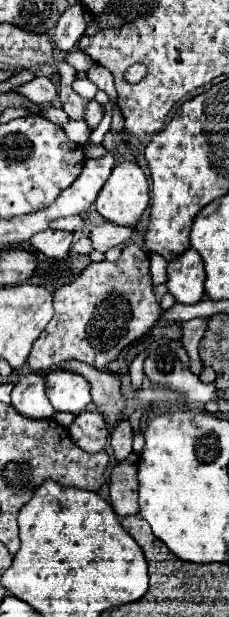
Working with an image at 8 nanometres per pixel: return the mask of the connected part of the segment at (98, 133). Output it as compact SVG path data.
M106 104L103 119L101 120L100 124L91 132L89 140L90 143L102 143L104 135L108 132L108 110L110 110L110 104Z

